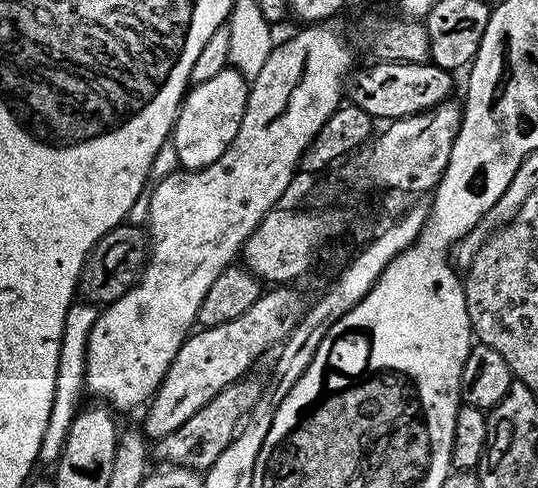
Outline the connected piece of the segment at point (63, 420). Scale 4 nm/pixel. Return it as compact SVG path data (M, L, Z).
M73 304L66 312L66 328L62 328L62 348L58 352L58 380L54 384L54 404L50 408L50 420L46 420L46 432L42 432L39 461L55 464L60 458L70 424L76 419L76 411L81 409L81 394L85 391L86 344L90 340L90 330L94 328L98 310L92 304Z

